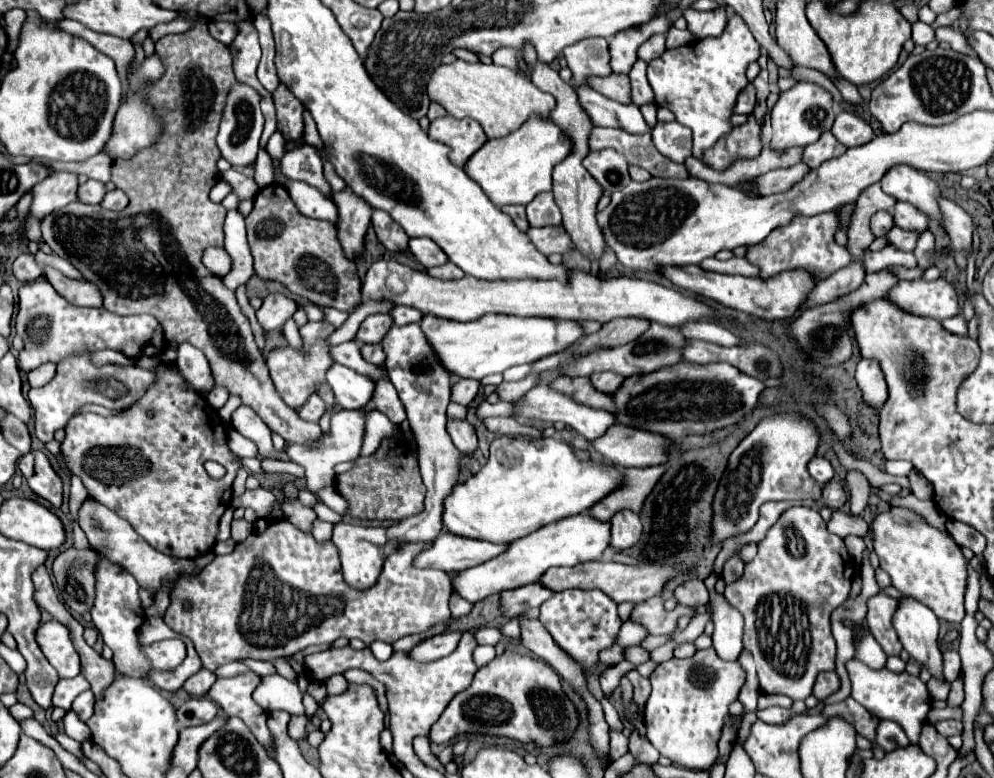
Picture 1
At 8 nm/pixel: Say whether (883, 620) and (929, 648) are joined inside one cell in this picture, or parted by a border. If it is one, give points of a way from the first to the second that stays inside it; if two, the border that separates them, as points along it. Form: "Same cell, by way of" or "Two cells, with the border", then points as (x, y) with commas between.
Two cells, with the border (900, 600), (899, 608), (893, 617), (893, 625), (899, 636), (899, 641), (902, 643), (903, 651)

